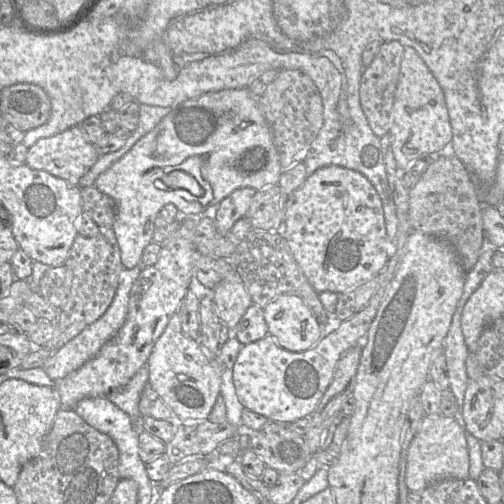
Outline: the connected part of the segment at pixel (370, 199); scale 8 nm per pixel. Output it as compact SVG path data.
M329 165L308 175L296 191L291 207L284 214L280 230L293 258L311 286L319 293L343 293L376 276L388 261L387 233L381 199L371 182L360 172Z

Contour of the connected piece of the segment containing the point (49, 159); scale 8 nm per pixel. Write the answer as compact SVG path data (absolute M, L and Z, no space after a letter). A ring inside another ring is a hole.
M73 126L63 132L38 140L28 149L25 164L31 169L45 171L72 185L78 185L80 179L99 157L95 146L87 140L80 126Z

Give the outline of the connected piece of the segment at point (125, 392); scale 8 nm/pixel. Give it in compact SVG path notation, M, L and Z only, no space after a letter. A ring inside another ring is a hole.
M145 364L126 385L111 391L106 396L112 403L132 418L133 426L138 433L138 437L143 430L143 417L139 412L139 401L144 390L148 387L148 383L149 369L148 364Z

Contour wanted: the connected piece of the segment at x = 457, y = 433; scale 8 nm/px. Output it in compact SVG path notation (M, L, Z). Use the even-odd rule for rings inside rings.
M442 414L422 418L409 449L406 468L406 485L410 492L420 491L443 479L469 478L469 452L466 430L454 417Z

